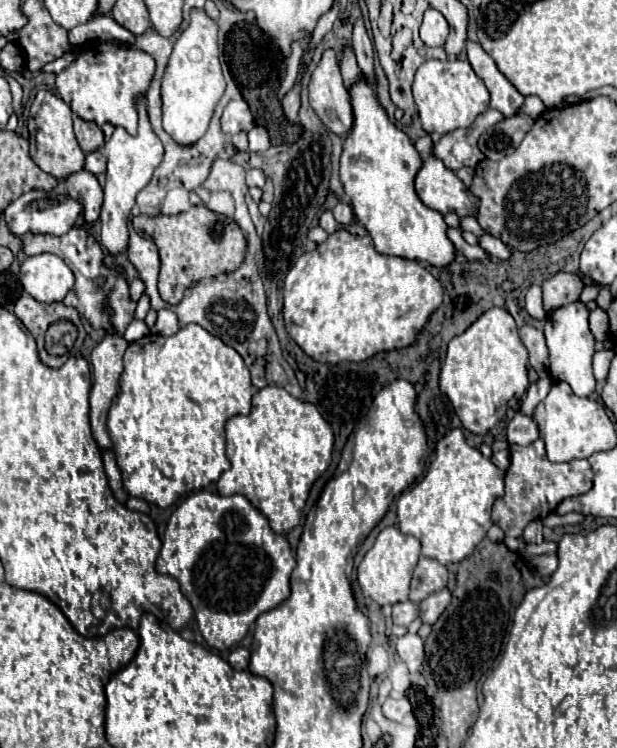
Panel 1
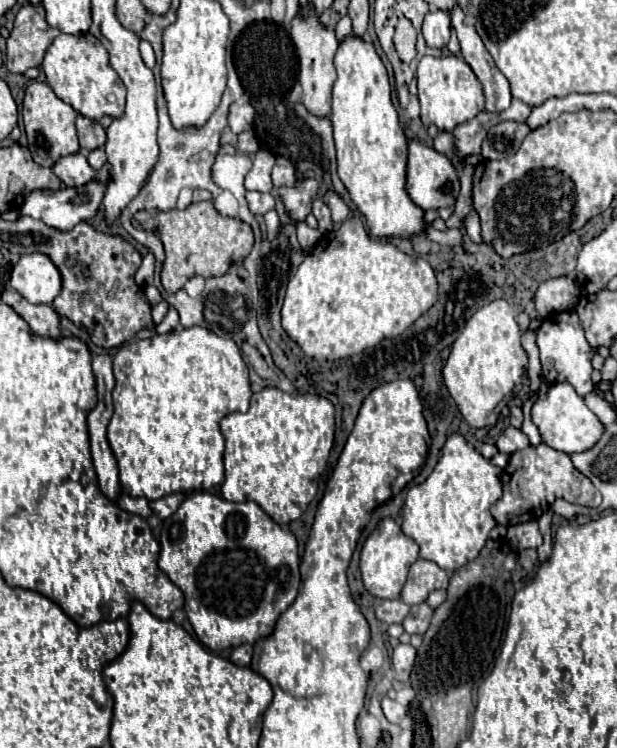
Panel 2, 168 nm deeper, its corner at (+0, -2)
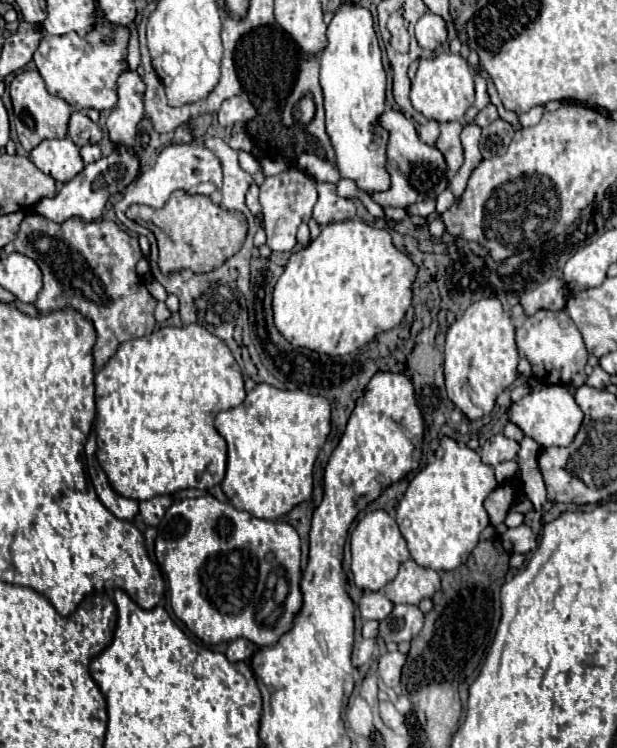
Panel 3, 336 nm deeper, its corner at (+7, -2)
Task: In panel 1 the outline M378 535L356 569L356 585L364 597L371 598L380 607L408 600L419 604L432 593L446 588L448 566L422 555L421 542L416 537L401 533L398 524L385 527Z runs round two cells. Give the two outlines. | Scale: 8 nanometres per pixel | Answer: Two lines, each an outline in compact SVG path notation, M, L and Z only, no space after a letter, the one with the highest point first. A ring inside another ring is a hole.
M398 524L385 527L378 535L359 563L355 581L364 597L371 598L380 607L393 606L394 603L408 601L411 578L421 555L421 542L416 537L401 533Z
M421 554L411 578L408 600L419 604L432 593L445 589L448 575L448 566Z

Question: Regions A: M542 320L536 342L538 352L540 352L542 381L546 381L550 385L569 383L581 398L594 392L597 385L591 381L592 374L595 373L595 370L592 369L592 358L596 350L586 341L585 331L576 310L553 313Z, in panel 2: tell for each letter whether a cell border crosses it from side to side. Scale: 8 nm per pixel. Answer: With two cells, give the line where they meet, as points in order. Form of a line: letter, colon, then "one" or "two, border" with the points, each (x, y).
A: one

